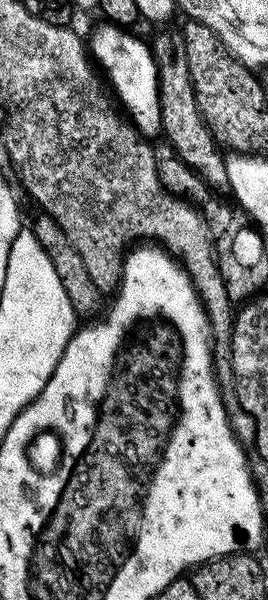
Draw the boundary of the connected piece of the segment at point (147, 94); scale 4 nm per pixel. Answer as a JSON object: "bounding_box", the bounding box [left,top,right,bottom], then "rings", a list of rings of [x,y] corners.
{"bounding_box":[90,22,162,138],"rings":[[[107,22],[101,23],[101,25],[101,28],[92,36],[92,44],[90,40],[90,55],[93,61],[106,77],[115,99],[126,109],[135,128],[145,138],[159,137],[162,110],[158,94],[158,70],[152,57],[151,47],[145,41],[143,44],[138,37],[131,36],[128,33],[131,31],[125,30],[123,27]]]}

